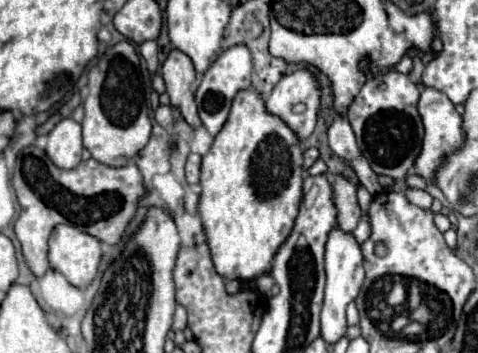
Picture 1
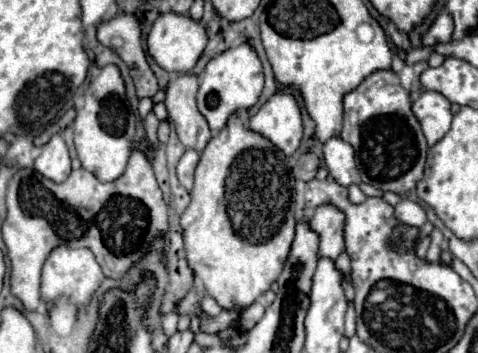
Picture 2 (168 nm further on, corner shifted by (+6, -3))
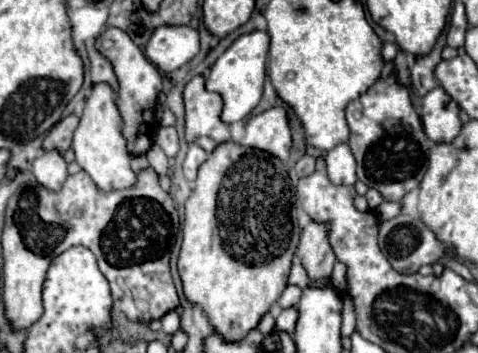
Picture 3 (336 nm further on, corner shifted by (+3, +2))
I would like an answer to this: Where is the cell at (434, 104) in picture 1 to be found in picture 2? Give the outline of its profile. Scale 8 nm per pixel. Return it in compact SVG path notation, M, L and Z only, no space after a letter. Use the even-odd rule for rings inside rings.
M422 92L418 100L412 102L412 112L422 126L428 146L442 140L450 130L450 122L452 122L450 102L438 92Z

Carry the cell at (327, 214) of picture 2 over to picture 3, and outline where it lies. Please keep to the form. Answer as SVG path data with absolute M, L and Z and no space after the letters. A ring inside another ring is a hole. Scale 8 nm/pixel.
M311 221L305 227L305 233L301 233L301 241L297 247L297 257L301 259L301 265L305 267L311 281L329 279L337 259L327 241L327 225Z

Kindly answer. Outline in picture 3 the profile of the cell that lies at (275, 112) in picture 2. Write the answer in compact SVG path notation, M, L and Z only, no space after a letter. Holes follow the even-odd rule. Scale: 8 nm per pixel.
M273 107L269 111L253 115L245 125L245 135L239 145L253 147L275 155L279 161L287 161L291 149L291 131L285 109Z

